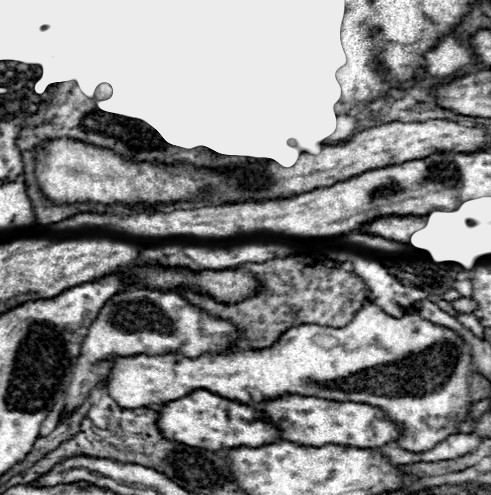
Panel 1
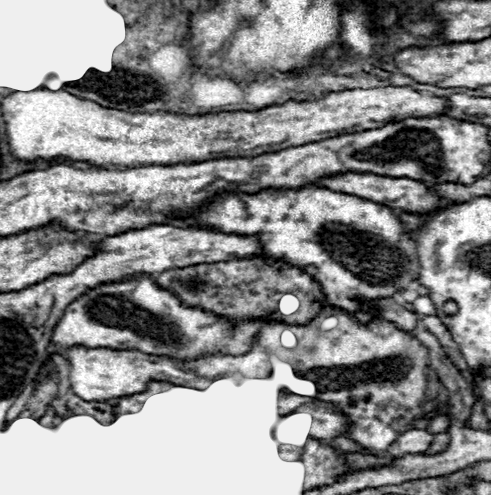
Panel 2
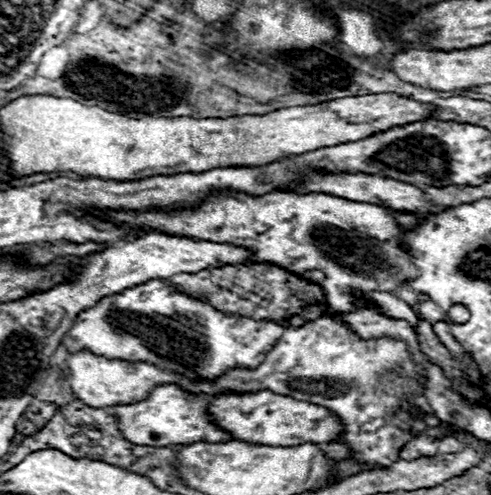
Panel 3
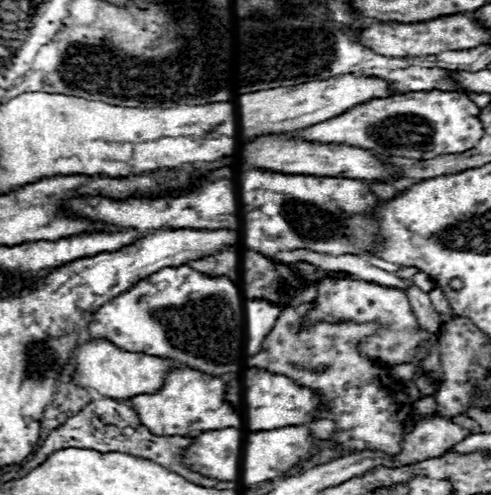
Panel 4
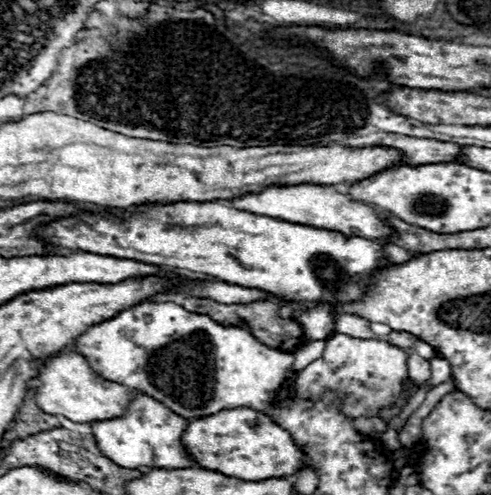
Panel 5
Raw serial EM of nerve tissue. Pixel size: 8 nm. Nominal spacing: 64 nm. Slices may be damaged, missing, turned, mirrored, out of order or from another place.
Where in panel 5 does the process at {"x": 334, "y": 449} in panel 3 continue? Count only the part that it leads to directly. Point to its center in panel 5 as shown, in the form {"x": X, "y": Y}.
{"x": 306, "y": 482}

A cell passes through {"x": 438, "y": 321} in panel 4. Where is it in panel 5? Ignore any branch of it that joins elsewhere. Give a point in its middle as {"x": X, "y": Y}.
{"x": 419, "y": 368}

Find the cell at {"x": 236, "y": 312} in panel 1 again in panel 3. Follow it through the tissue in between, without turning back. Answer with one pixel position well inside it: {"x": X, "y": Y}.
{"x": 265, "y": 292}

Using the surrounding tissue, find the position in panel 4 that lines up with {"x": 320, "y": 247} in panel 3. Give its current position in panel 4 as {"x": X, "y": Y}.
{"x": 300, "y": 227}

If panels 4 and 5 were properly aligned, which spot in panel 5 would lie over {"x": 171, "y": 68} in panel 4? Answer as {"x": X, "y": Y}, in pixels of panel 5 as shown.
{"x": 181, "y": 105}

